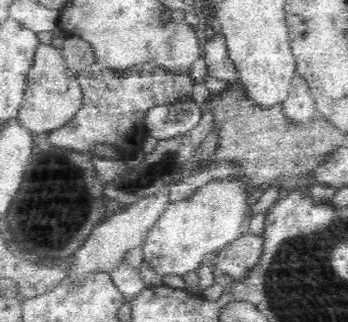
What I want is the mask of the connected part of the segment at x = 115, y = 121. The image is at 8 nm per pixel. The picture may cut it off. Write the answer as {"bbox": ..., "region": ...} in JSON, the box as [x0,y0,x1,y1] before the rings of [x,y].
{"bbox":[49,36,194,159],"region":[[[66,36],[63,42],[62,55],[66,65],[72,70],[79,81],[82,90],[82,103],[74,114],[71,123],[49,133],[52,146],[76,149],[80,152],[90,152],[95,144],[106,143],[117,151],[121,159],[132,158],[146,142],[145,119],[148,110],[155,105],[171,104],[172,102],[188,101],[193,93],[194,80],[191,75],[166,73],[155,65],[136,65],[124,74],[118,74],[95,62],[91,47],[77,36]]]}

